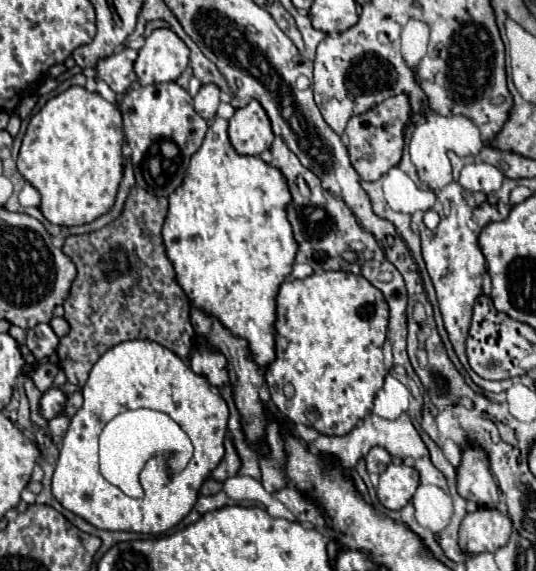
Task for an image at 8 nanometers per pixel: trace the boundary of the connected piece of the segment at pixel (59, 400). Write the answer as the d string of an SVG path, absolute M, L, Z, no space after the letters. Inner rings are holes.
M49 388L47 392L41 394L39 414L41 414L45 420L51 420L53 416L57 416L57 412L61 412L63 404L65 404L65 394L63 394L59 388Z

